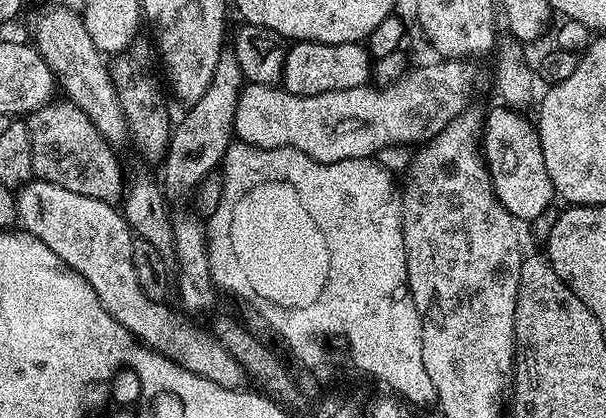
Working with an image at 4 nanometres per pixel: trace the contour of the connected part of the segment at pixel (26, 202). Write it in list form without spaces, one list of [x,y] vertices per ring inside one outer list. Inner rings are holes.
[[[34,178],[16,193],[17,219],[24,231],[42,240],[47,247],[55,250],[67,266],[71,266],[97,291],[101,305],[140,343],[155,352],[161,352],[171,360],[182,364],[187,370],[217,384],[217,378],[225,378],[225,388],[240,389],[239,378],[247,378],[239,361],[203,327],[188,324],[179,313],[172,312],[168,303],[147,298],[135,278],[133,242],[135,233],[108,200],[87,198],[83,194],[71,194],[63,186]],[[235,376],[235,382],[229,382]]]

